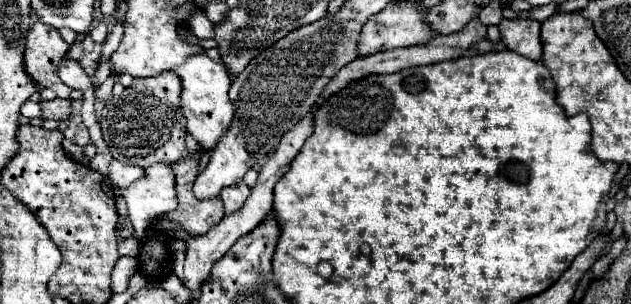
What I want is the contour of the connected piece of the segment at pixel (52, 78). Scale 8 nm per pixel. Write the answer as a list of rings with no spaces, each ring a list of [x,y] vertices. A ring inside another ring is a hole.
[[[36,23],[26,35],[24,47],[24,63],[26,73],[32,75],[38,87],[50,87],[58,83],[58,63],[68,51],[68,43],[60,37],[60,33],[44,23]]]

